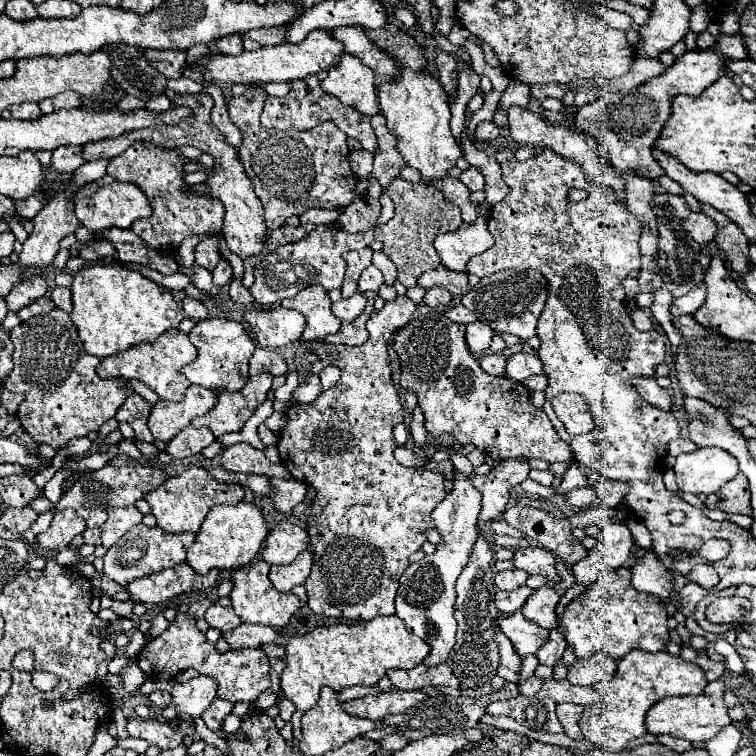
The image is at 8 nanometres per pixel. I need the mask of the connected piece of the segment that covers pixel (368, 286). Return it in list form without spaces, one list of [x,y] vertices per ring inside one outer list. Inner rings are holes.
[[[369,266],[367,270],[363,270],[363,274],[361,274],[361,278],[359,278],[359,290],[377,290],[377,288],[381,288],[381,284],[383,284],[383,274],[379,272],[379,268],[377,266]]]

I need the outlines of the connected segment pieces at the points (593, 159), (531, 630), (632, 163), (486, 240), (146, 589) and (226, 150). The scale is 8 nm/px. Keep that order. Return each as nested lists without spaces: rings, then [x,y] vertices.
[[[511,106],[507,108],[507,120],[509,120],[509,132],[513,136],[515,142],[519,142],[521,146],[541,146],[541,148],[551,148],[553,152],[559,152],[561,156],[565,158],[571,158],[571,160],[577,160],[577,164],[581,164],[581,168],[585,170],[585,176],[589,176],[589,180],[593,180],[595,184],[607,184],[611,188],[615,188],[615,192],[619,192],[619,198],[625,196],[623,192],[623,184],[625,180],[621,180],[621,176],[617,174],[617,170],[609,164],[605,164],[601,160],[601,156],[597,154],[597,146],[595,146],[595,140],[589,138],[587,134],[581,134],[581,132],[575,132],[571,128],[565,128],[565,126],[553,126],[553,124],[547,124],[545,120],[541,120],[535,112],[527,110],[527,108],[519,108],[519,106]]]
[[[521,612],[501,616],[497,618],[501,632],[513,642],[513,648],[519,652],[521,658],[535,654],[541,644],[547,642],[549,632],[545,628],[539,628],[535,622],[527,620]]]
[[[719,34],[715,44],[707,50],[691,50],[685,52],[673,66],[669,66],[661,76],[653,78],[651,82],[623,92],[611,92],[601,96],[599,100],[577,108],[573,122],[579,130],[593,134],[595,140],[609,150],[611,164],[623,172],[635,172],[649,180],[663,176],[663,168],[655,164],[651,156],[651,148],[659,138],[659,132],[665,126],[665,120],[671,116],[671,96],[677,94],[691,94],[699,96],[707,86],[719,80],[727,70],[727,60],[743,60],[747,58],[747,46],[743,36],[725,36]]]
[[[479,216],[473,224],[461,224],[457,232],[435,238],[441,264],[455,272],[465,272],[467,262],[491,248],[493,236],[487,232],[487,218]]]
[[[183,562],[177,568],[161,570],[157,574],[131,582],[127,586],[127,592],[131,594],[133,602],[163,604],[183,592],[197,592],[213,586],[217,582],[217,576],[219,570],[211,570],[207,576],[199,576],[187,562]]]
[[[205,92],[201,94],[179,94],[173,102],[171,108],[181,108],[187,106],[191,110],[189,116],[185,116],[183,120],[179,120],[179,124],[175,126],[155,126],[155,128],[143,128],[143,130],[131,130],[125,132],[121,136],[115,138],[107,138],[107,140],[99,140],[99,142],[91,142],[83,146],[83,158],[89,160],[99,160],[99,158],[115,158],[117,154],[125,152],[135,140],[143,140],[143,142],[153,142],[155,146],[161,148],[179,148],[181,144],[189,144],[199,148],[203,154],[211,154],[215,164],[211,168],[211,176],[205,180],[207,184],[207,196],[219,200],[225,206],[225,216],[223,216],[223,230],[221,234],[225,236],[227,248],[231,248],[231,252],[235,252],[237,256],[241,256],[243,260],[253,256],[255,252],[261,252],[263,244],[265,244],[265,220],[263,220],[263,206],[253,190],[251,180],[247,178],[243,164],[239,162],[237,156],[237,148],[231,146],[225,136],[213,126],[211,122],[211,110],[213,110],[213,98]]]

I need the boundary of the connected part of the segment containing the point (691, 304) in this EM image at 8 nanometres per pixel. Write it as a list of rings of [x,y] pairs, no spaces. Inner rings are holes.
[[[697,288],[697,290],[691,290],[679,298],[673,300],[671,304],[671,314],[673,316],[683,316],[683,314],[693,314],[697,308],[703,306],[703,300],[705,300],[705,290],[703,288]]]

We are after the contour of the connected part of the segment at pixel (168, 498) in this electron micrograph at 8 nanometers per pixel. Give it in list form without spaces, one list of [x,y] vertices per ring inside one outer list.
[[[191,466],[179,476],[167,478],[159,488],[147,492],[143,500],[151,506],[153,516],[157,518],[157,526],[165,532],[197,532],[201,528],[201,522],[205,520],[207,512],[217,504],[229,504],[235,506],[243,500],[245,492],[239,484],[223,484],[211,478],[211,474],[205,468]]]

